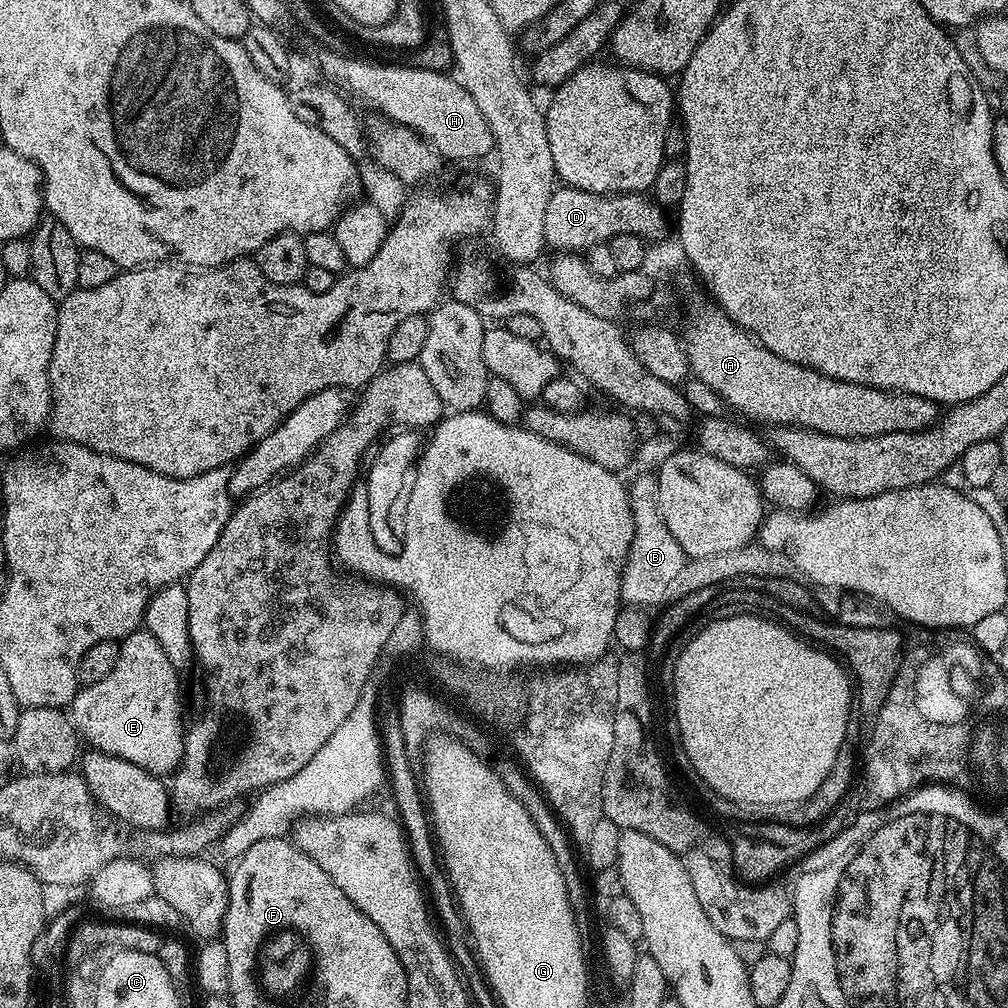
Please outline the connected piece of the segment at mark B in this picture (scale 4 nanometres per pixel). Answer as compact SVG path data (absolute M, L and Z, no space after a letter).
M655 475L638 477L628 489L631 498L629 511L634 514L635 530L620 576L620 597L623 603L631 607L652 610L655 604L663 605L668 600L670 581L682 571L686 557L682 546L674 542L674 534L666 530L666 522L662 522Z

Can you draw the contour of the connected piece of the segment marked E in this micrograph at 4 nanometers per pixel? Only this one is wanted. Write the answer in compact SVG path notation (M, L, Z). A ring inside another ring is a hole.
M147 630L132 632L120 641L120 653L118 654L118 662L114 666L114 670L110 670L110 674L106 674L106 678L102 678L102 682L83 685L83 687L77 691L76 697L73 698L70 705L70 715L73 724L76 725L77 733L79 733L83 739L85 736L85 738L92 743L89 745L91 745L95 751L105 752L118 758L126 758L126 762L134 762L154 776L161 778L167 777L169 774L175 772L176 767L180 765L180 759L184 753L184 734L186 731L186 720L180 717L180 680L176 676L179 676L178 669L170 666L170 658L166 658L166 650L162 650L162 646L158 646L156 639L152 637Z

